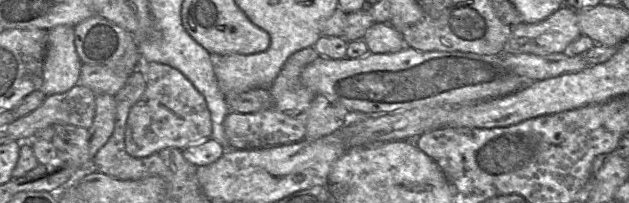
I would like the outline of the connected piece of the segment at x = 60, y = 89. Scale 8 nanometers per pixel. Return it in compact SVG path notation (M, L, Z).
M59 25L48 31L41 90L46 96L64 93L79 83L82 62L76 52L74 27Z

